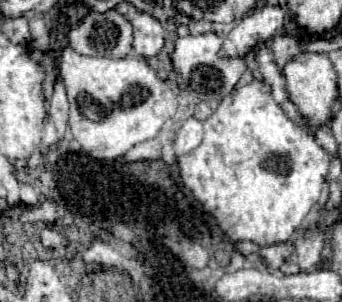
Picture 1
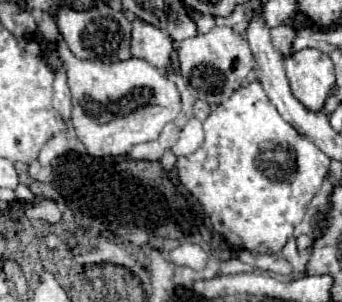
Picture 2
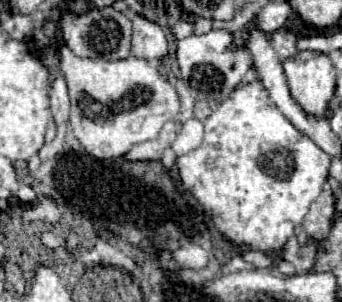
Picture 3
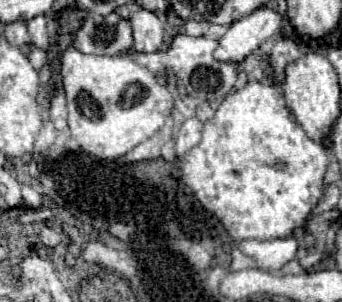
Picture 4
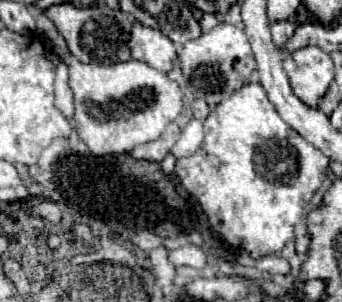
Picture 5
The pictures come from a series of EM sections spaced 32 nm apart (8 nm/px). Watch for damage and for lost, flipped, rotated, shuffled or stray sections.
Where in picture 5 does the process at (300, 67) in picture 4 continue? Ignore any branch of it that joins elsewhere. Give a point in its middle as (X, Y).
(311, 71)

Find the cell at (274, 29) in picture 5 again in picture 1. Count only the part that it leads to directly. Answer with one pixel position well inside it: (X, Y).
(286, 47)

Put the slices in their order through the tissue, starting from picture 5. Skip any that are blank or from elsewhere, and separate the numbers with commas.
5, 2, 3, 1, 4

